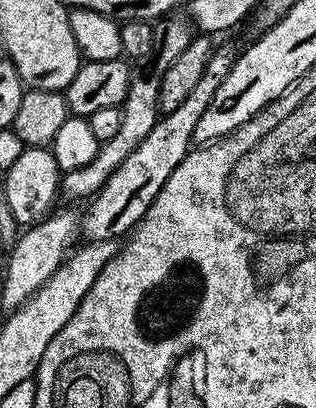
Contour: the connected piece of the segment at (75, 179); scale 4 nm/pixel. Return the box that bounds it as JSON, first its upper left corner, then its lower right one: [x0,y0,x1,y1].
[60,18,196,202]

